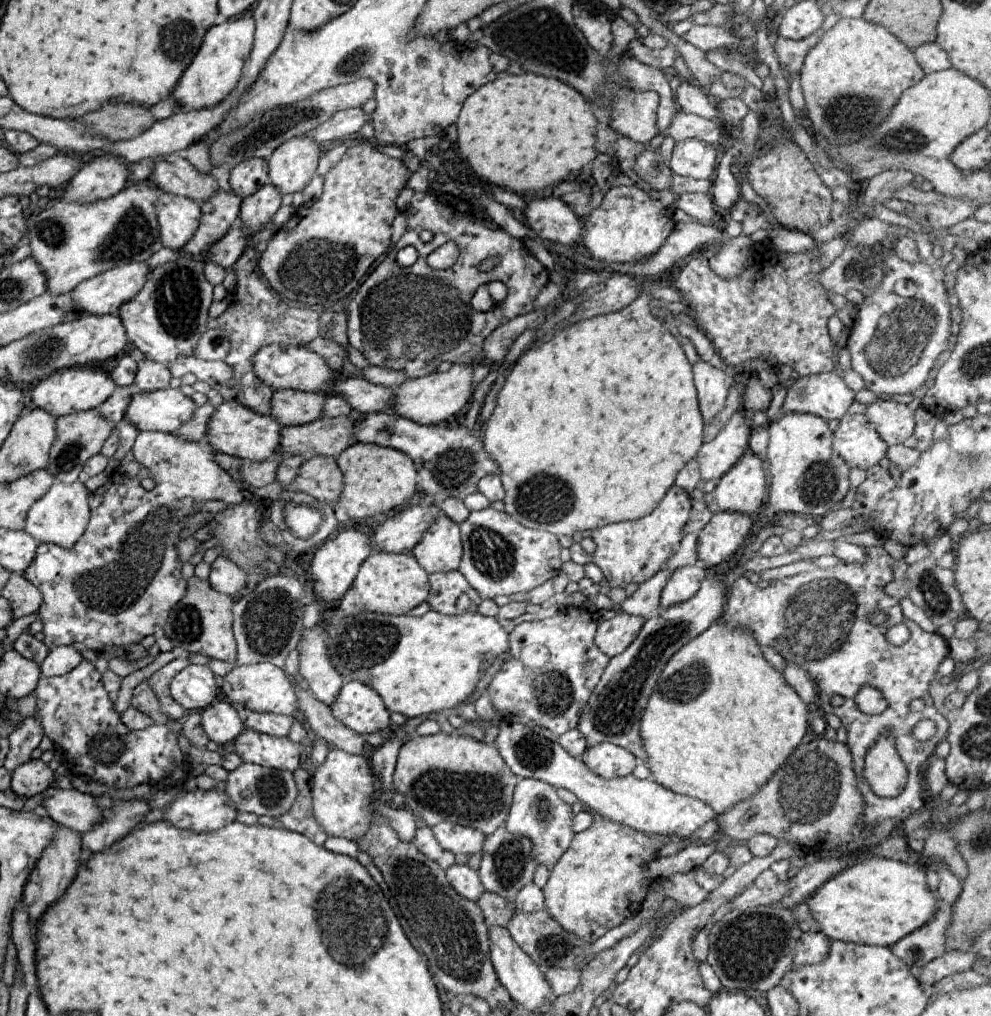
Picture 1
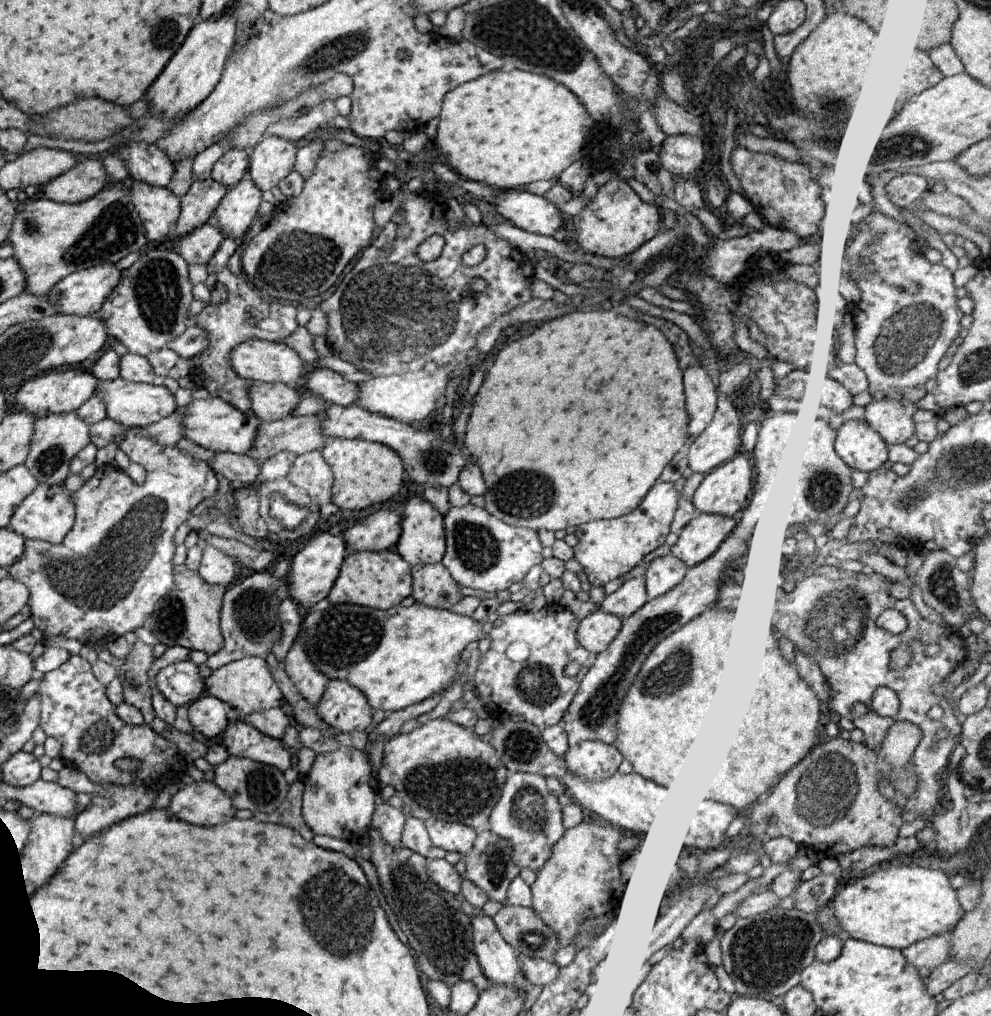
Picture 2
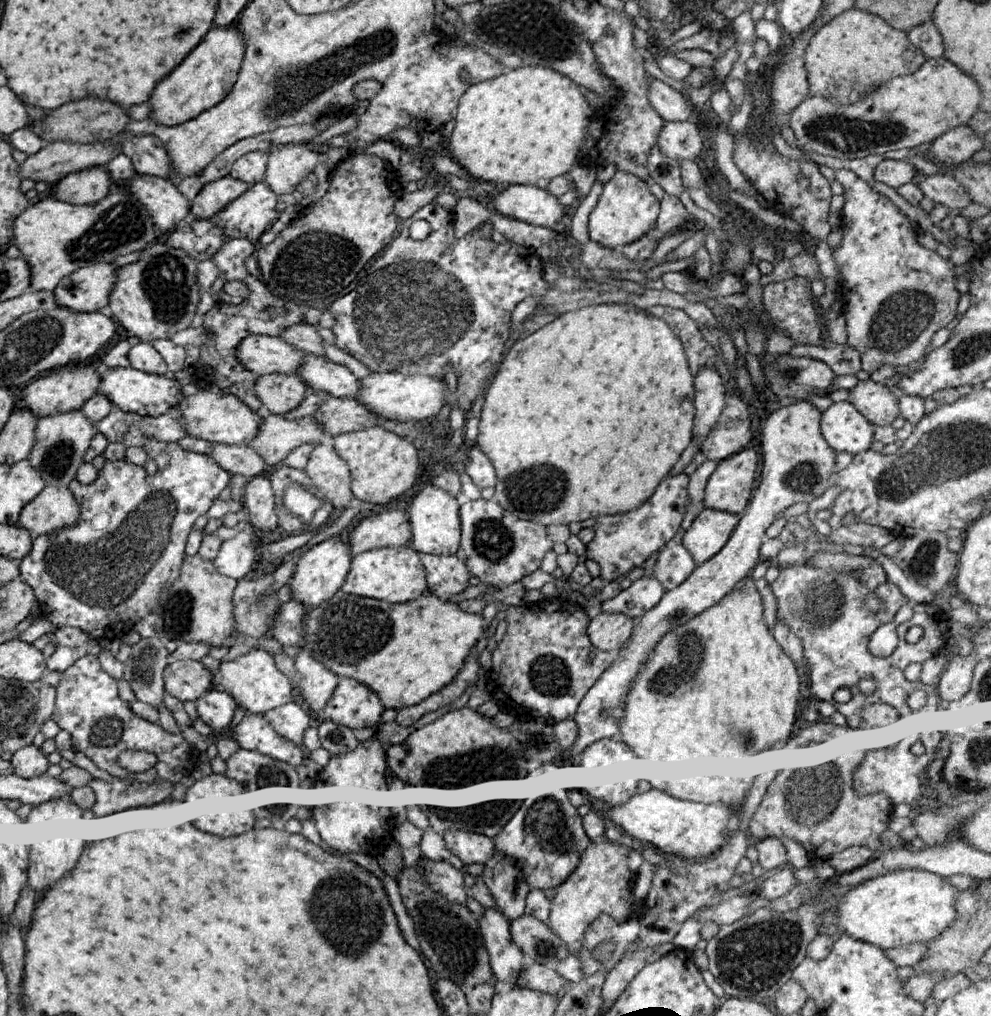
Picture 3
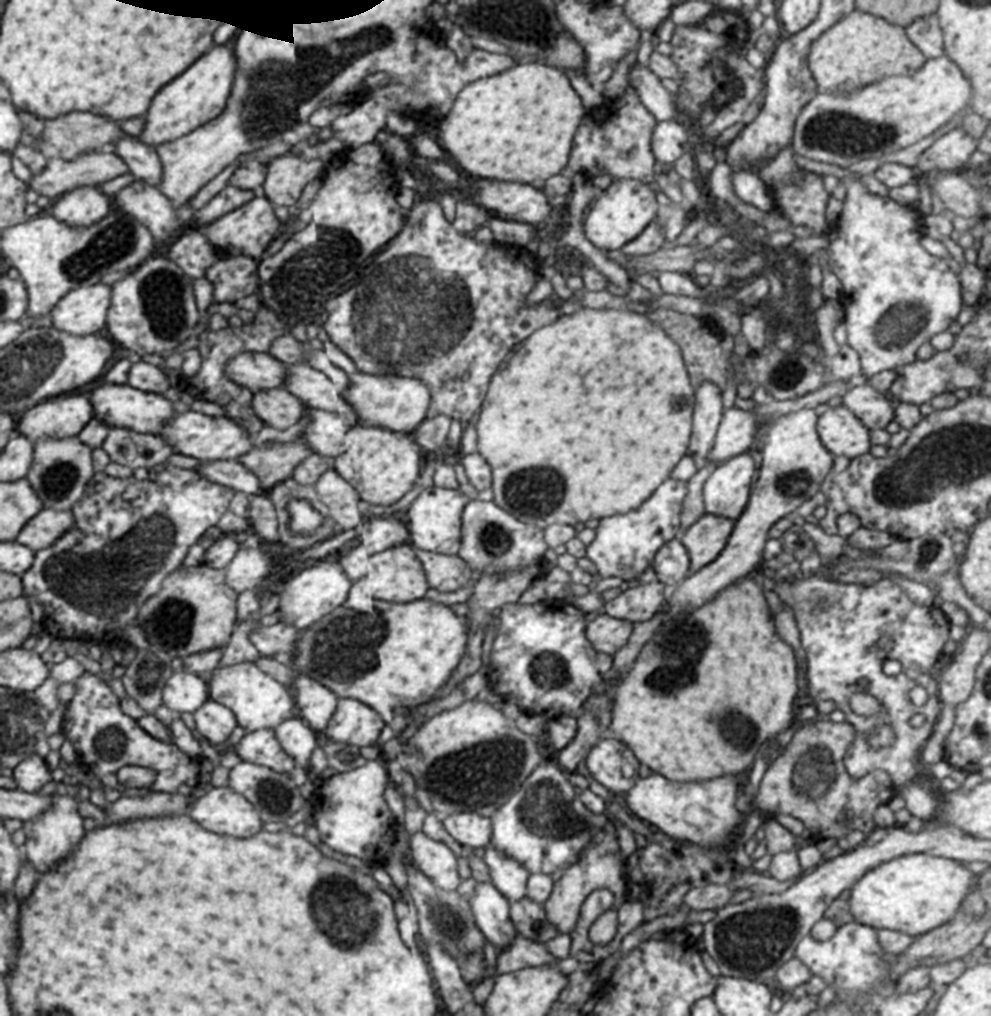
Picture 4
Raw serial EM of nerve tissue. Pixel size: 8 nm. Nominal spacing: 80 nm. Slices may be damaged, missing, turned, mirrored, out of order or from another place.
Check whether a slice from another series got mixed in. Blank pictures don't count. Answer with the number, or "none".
none

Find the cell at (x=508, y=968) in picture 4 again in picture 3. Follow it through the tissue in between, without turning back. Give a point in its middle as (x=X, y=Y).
(x=539, y=977)

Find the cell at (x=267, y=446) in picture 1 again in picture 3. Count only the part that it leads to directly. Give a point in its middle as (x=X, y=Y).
(x=217, y=417)

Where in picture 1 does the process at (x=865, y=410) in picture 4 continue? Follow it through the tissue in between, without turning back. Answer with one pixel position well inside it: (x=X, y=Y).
(x=894, y=421)

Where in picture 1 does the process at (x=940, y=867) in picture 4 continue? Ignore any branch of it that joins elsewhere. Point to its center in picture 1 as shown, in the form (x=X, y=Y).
(x=879, y=902)

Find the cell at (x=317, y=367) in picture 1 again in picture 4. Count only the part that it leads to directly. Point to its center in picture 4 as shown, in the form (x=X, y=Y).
(x=255, y=372)

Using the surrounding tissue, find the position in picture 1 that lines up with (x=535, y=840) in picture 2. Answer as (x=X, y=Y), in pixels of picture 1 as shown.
(x=550, y=845)

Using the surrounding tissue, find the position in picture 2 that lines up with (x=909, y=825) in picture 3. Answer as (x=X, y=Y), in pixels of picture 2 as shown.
(x=923, y=823)

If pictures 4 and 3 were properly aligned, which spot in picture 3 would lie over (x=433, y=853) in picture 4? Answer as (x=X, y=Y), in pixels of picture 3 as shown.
(x=435, y=868)

